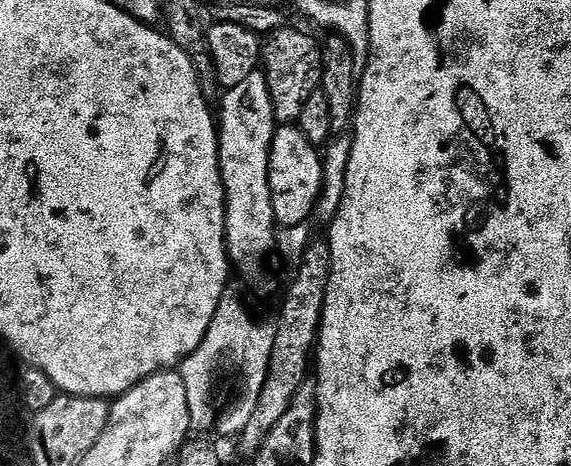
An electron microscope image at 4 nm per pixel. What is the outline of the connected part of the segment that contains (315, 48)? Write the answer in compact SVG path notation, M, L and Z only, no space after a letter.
M286 24L275 30L261 43L260 70L266 76L272 112L275 123L278 124L297 123L308 96L312 96L312 92L320 88L324 78L322 46L319 39L317 42L312 35L305 34L302 30L293 30L290 26Z

